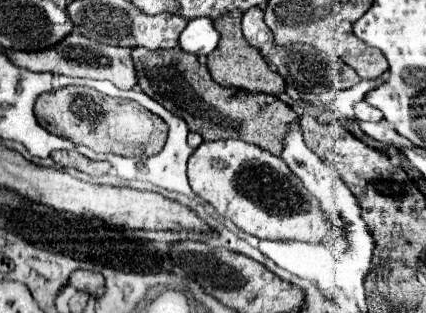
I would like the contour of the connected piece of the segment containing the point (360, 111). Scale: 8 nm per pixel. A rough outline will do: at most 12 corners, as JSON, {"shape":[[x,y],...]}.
{"shape":[[367,102],[355,104],[359,120],[377,122],[383,114]]}

